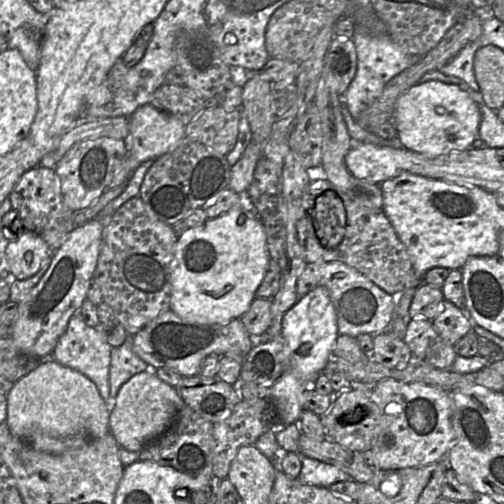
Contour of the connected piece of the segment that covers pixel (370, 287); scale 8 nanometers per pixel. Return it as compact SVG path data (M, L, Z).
M340 261L312 263L320 286L325 287L337 315L339 335L357 338L361 334L375 336L384 331L393 320L395 298L382 290L358 270Z

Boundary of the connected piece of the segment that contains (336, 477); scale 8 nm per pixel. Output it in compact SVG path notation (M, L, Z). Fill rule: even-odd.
M301 457L302 467L297 479L308 485L328 488L332 484L351 480L351 477L339 468L308 457Z

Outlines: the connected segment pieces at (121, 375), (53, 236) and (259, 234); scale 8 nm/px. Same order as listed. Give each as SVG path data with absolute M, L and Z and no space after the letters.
M133 335L127 336L124 343L113 347L109 373L110 397L105 402L109 413L116 403L120 387L132 376L147 371L148 364L133 351Z
M37 166L27 171L14 187L10 200L24 229L40 235L52 251L57 251L75 229L74 212L64 203L61 182L55 169Z
M241 204L236 205L230 209L227 213L222 214L219 217L208 219L200 226L187 229L179 238L175 245L174 259L172 261L172 271L170 275L171 281L171 298L170 298L170 310L176 315L200 323L217 323L227 324L233 319L240 319L249 309L252 301L257 298L256 291L260 286L268 265L270 262L270 255L267 248L267 237L264 227L255 214L255 211L245 210Z

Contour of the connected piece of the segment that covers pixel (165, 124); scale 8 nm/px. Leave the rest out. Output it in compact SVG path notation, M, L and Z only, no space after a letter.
M151 104L138 108L129 120L130 135L125 141L132 172L145 161L171 152L185 138L186 125Z

